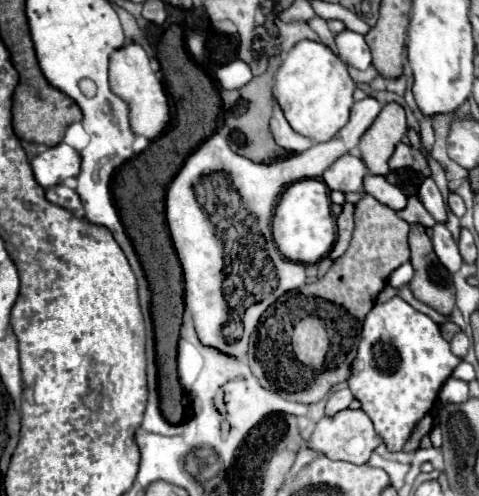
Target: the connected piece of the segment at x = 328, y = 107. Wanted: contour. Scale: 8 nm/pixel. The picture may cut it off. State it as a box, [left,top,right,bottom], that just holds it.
[274,41,356,143]

